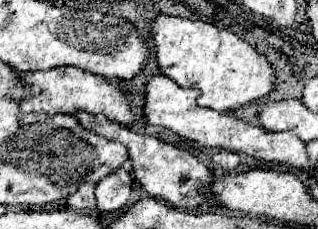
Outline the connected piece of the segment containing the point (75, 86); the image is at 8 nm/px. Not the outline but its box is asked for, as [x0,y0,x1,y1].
[19,66,133,124]

